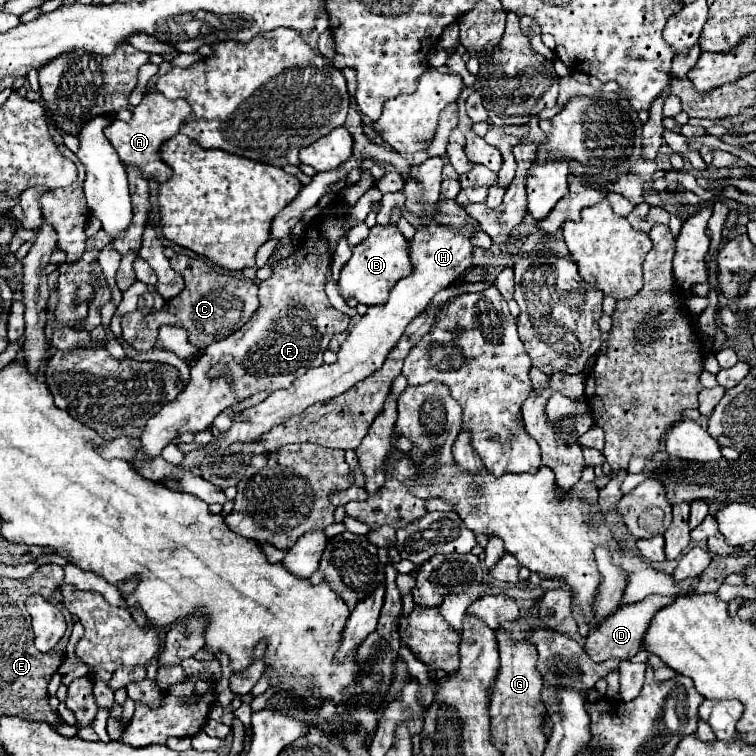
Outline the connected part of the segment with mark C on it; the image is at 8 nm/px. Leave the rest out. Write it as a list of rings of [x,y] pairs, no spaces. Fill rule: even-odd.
[[[174,255],[172,267],[184,277],[182,293],[166,303],[168,323],[180,323],[188,331],[188,341],[200,349],[208,347],[214,341],[220,341],[234,331],[238,331],[258,309],[258,285],[250,279],[238,279],[224,275],[216,269],[210,269],[208,263],[200,257]]]

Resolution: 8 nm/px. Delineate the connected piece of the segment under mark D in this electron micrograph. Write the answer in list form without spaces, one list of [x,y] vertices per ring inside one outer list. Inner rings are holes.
[[[650,595],[634,605],[624,605],[622,609],[618,609],[614,614],[610,615],[600,623],[596,629],[590,629],[588,639],[586,639],[586,651],[594,661],[606,661],[612,657],[618,659],[630,659],[632,655],[636,655],[642,649],[642,639],[646,635],[646,629],[650,625],[650,621],[654,619],[654,615],[668,603],[672,603],[674,597],[662,597],[662,595]]]

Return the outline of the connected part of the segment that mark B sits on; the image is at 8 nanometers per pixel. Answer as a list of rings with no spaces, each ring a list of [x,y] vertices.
[[[396,225],[372,227],[370,235],[364,239],[364,243],[358,243],[352,249],[350,261],[342,267],[342,273],[338,279],[340,295],[344,299],[356,297],[356,301],[364,303],[364,305],[384,305],[394,283],[412,271],[408,249],[410,249],[410,243],[398,231]]]

